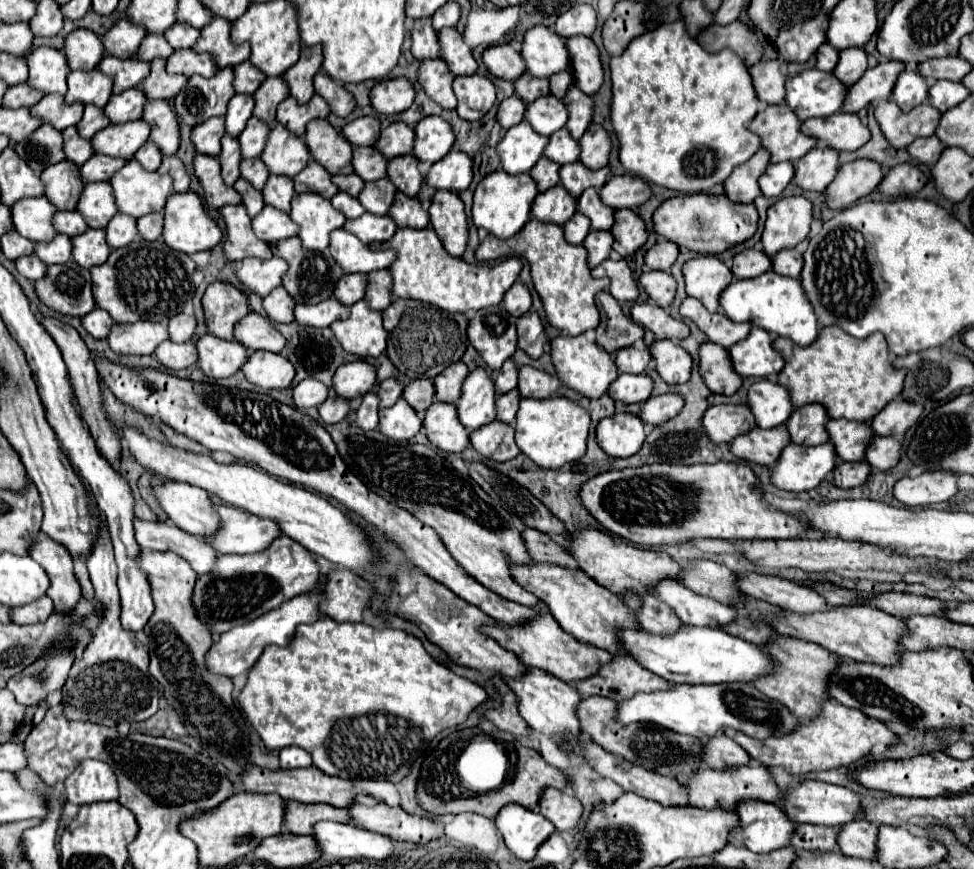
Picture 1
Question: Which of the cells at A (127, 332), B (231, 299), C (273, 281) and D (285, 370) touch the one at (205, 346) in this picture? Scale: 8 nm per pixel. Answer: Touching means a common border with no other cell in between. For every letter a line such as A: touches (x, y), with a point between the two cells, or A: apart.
A: apart
B: touches (219, 337)
C: apart
D: touches (244, 361)

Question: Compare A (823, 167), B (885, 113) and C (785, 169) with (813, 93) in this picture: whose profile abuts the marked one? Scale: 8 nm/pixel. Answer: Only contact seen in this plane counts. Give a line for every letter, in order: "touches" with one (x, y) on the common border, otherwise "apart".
A: apart
B: apart
C: apart

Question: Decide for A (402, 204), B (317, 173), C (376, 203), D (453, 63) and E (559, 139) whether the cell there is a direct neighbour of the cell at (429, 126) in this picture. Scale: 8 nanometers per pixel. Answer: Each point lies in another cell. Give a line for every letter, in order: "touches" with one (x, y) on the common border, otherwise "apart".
A: apart
B: apart
C: apart
D: apart
E: apart

